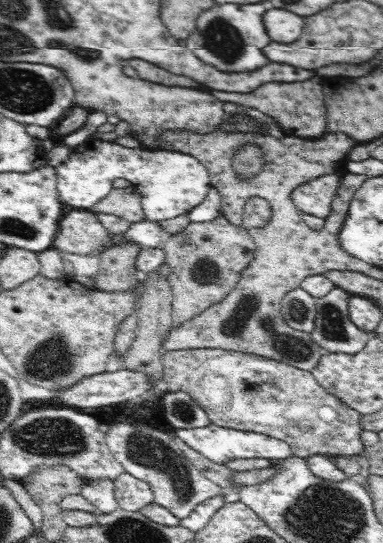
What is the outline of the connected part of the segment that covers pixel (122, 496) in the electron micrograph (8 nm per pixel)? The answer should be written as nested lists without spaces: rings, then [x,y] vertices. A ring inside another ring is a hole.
[[[123,472],[116,480],[113,480],[118,506],[130,512],[138,512],[143,506],[153,503],[153,492],[143,480]]]

